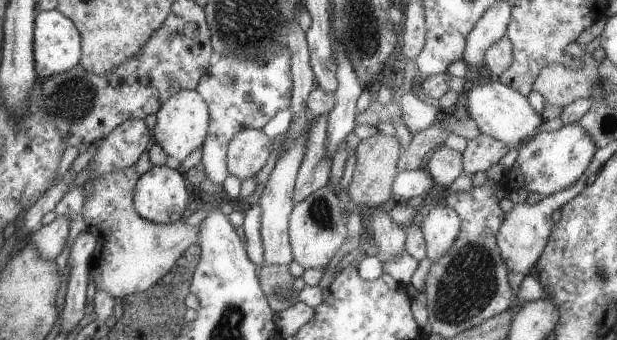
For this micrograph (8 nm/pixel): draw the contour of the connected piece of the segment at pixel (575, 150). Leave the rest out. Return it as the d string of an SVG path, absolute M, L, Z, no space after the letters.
M577 123L561 125L555 131L538 132L516 155L512 168L502 176L501 187L506 192L525 189L530 193L547 196L570 187L584 173L597 150L592 141Z

